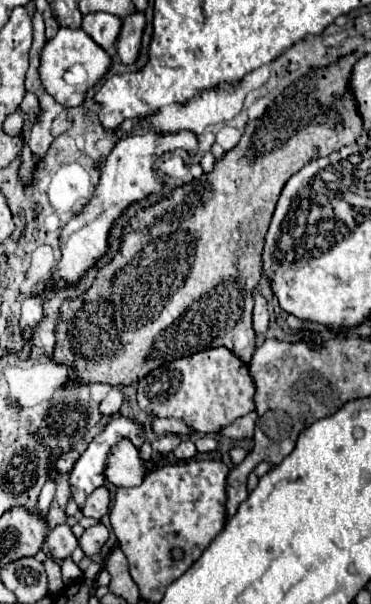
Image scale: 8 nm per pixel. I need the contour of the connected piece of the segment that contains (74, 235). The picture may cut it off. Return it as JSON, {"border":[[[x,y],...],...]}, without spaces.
{"border":[[[183,129],[183,131],[145,131],[145,133],[121,135],[117,139],[115,147],[111,149],[111,153],[105,157],[105,161],[101,161],[101,165],[97,165],[99,183],[97,183],[93,199],[85,205],[85,209],[81,209],[81,213],[77,213],[77,217],[71,217],[71,221],[61,231],[61,239],[59,239],[61,261],[57,263],[57,267],[51,275],[51,287],[43,289],[39,295],[29,295],[29,297],[23,299],[19,327],[21,327],[21,333],[25,337],[25,343],[17,351],[17,357],[21,361],[27,361],[31,357],[33,329],[45,317],[43,311],[45,311],[47,297],[51,293],[59,293],[59,283],[57,281],[63,281],[65,287],[77,287],[79,281],[87,275],[87,271],[91,271],[97,265],[97,261],[111,247],[109,235],[111,235],[111,229],[115,227],[117,219],[123,215],[123,211],[129,205],[145,199],[147,195],[157,193],[165,187],[155,175],[155,161],[161,155],[165,155],[167,151],[175,151],[175,149],[183,149],[193,157],[199,149],[197,135],[193,131],[187,131],[187,129]]]}

